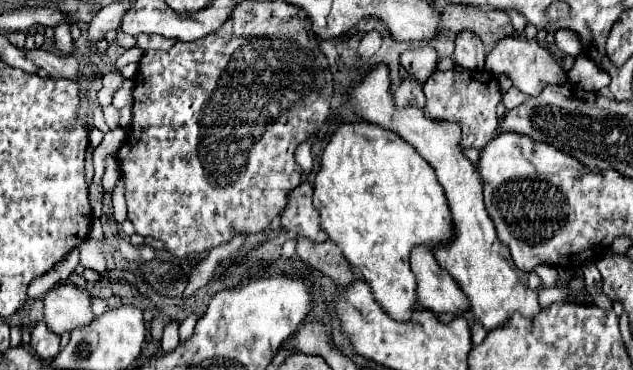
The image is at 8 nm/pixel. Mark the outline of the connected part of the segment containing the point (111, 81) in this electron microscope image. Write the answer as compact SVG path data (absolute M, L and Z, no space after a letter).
M93 54L93 57L89 58L89 62L97 66L99 71L103 74L102 87L101 91L97 93L97 97L99 97L97 101L99 101L101 107L107 107L107 105L111 105L111 97L113 97L115 89L121 85L123 75L121 75L121 71L117 71L117 69L115 69L115 71L109 71L98 54Z

